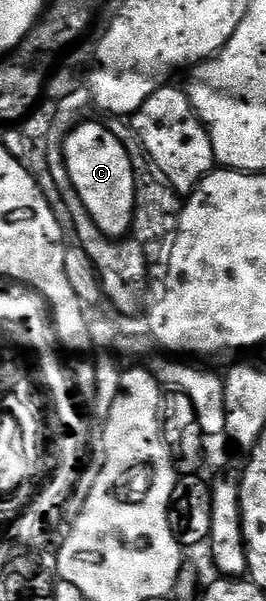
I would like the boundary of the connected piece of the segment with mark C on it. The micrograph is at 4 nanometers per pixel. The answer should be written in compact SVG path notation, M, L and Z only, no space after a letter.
M82 120L66 135L62 151L72 184L100 232L111 239L125 235L134 221L136 184L132 160L128 160L124 144L112 136L109 125Z

